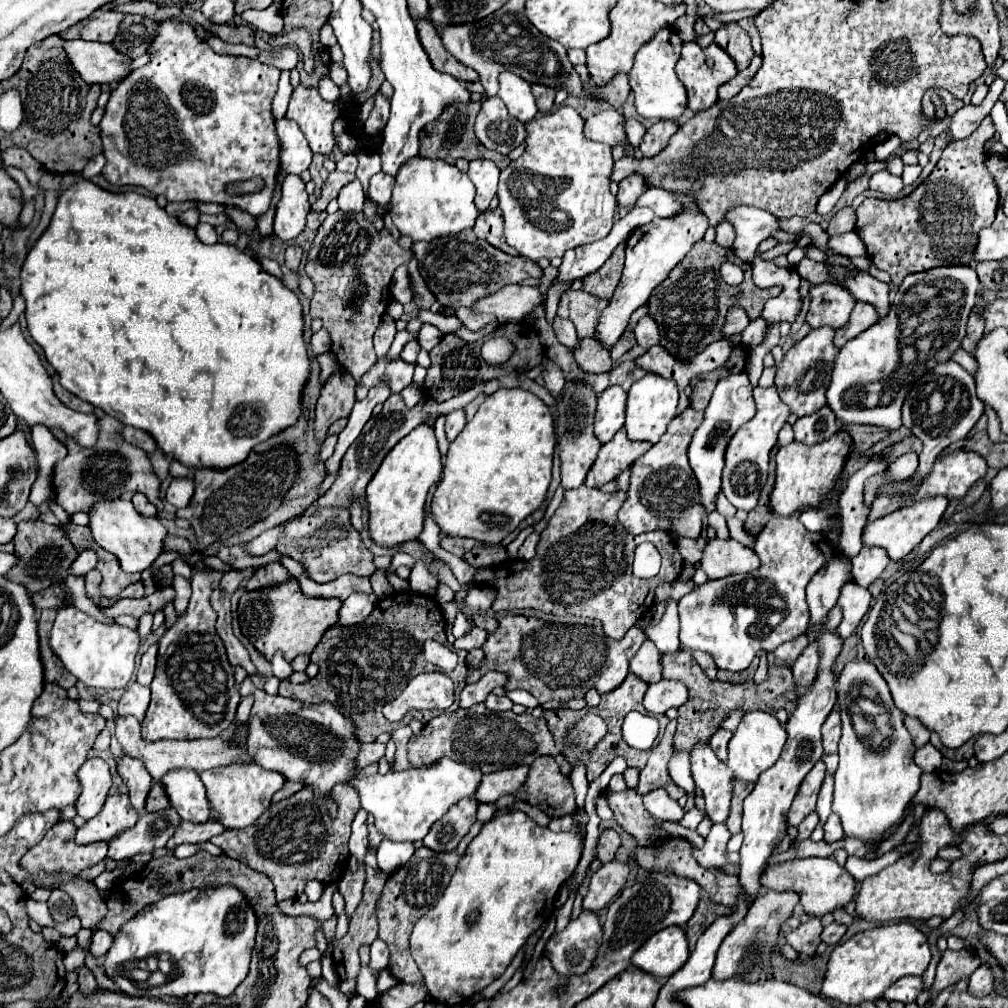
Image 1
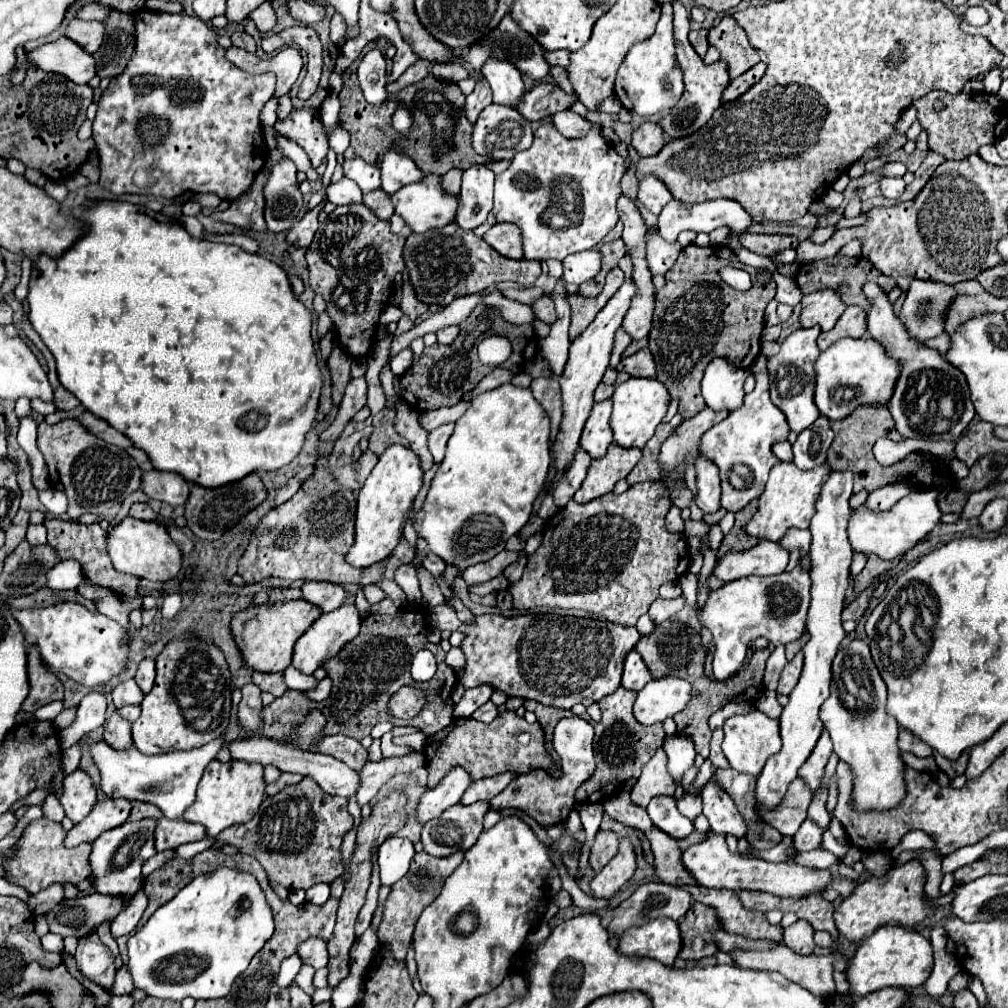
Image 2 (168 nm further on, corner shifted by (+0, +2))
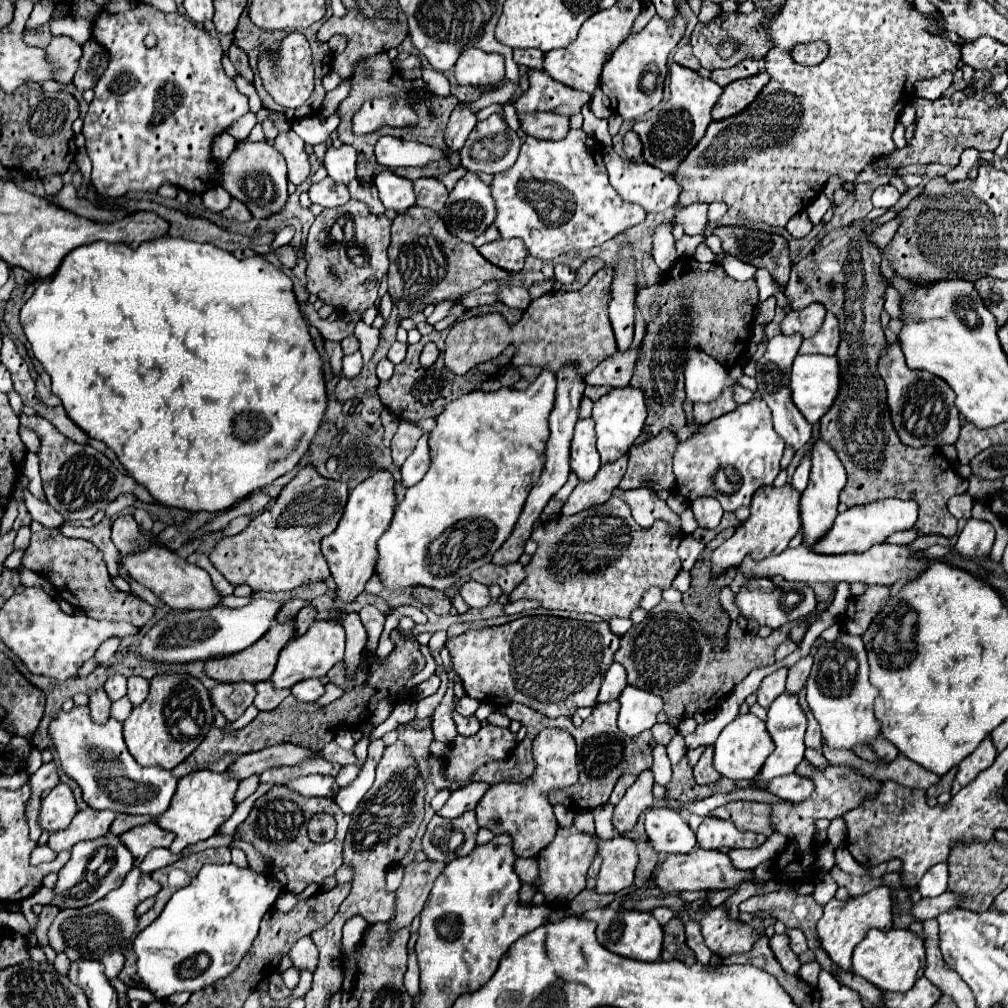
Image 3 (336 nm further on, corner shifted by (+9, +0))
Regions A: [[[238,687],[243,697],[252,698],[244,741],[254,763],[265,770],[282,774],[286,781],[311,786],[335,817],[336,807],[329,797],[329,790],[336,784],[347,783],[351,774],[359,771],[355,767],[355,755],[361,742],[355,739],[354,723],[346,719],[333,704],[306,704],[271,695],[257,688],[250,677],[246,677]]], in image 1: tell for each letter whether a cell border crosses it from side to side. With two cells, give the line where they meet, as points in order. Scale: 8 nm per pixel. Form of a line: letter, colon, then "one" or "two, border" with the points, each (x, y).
A: one

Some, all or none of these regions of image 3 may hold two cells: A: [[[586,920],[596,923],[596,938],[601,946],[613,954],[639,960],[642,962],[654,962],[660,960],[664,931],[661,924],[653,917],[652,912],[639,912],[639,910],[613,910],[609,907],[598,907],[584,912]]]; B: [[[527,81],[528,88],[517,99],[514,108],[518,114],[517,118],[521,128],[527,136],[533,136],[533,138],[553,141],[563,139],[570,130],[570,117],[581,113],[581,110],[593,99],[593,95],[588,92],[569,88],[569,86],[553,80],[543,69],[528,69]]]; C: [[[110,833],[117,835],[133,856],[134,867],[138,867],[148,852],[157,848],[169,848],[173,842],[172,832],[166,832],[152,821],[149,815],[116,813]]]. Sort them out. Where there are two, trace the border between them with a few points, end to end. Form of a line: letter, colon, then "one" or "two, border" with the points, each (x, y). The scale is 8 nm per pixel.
A: one
B: two, border (518, 114), (533, 111), (552, 111), (569, 117)
C: two, border (152, 821), (136, 825), (117, 836)

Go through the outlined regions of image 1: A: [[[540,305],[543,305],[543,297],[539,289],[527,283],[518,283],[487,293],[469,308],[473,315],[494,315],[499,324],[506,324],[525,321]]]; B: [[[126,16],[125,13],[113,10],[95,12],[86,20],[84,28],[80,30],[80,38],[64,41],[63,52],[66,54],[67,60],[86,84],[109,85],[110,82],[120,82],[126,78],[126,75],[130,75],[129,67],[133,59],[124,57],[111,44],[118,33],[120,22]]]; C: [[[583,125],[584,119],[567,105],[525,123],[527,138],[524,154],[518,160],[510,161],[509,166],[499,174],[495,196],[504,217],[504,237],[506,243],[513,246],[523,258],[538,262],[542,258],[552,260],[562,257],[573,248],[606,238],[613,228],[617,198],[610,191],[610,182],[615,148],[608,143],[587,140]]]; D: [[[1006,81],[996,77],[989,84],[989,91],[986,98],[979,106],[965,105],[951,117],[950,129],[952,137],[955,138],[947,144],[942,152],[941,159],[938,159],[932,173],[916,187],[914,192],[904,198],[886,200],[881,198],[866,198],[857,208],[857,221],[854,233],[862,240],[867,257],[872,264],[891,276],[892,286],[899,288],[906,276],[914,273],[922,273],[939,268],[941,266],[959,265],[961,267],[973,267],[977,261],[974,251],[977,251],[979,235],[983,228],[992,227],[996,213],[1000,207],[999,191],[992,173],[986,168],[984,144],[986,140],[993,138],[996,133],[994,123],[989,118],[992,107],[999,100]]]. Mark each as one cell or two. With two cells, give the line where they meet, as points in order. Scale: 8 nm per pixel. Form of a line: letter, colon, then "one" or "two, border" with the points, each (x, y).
A: one
B: two, border (79, 38), (95, 42), (110, 43)
C: one
D: two, border (988, 117), (968, 136), (955, 139)

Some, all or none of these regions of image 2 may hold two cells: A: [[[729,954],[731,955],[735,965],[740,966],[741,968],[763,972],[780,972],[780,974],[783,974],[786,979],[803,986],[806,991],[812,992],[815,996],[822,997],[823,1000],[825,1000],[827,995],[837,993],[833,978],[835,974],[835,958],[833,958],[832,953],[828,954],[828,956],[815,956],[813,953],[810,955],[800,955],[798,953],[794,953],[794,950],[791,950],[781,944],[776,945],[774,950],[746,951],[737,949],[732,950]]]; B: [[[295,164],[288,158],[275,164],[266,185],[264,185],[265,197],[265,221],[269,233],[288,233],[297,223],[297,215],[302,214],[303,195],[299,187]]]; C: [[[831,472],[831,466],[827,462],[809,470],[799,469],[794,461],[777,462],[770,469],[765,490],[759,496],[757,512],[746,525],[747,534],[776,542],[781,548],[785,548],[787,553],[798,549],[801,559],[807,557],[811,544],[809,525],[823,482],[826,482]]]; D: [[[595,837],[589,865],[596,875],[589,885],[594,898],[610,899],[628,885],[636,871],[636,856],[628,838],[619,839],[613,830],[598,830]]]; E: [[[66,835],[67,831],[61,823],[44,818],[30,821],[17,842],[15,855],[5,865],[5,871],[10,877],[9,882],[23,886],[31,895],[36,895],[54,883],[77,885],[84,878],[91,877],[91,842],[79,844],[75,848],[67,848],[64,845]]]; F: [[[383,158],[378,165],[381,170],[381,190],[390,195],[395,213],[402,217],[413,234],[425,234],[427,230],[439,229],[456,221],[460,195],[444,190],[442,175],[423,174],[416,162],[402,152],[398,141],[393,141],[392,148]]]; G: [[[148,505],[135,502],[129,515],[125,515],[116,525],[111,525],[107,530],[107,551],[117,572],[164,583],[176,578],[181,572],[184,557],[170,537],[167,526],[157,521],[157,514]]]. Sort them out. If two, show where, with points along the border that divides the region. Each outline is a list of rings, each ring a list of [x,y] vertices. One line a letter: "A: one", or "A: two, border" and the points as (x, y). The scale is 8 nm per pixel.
A: one
B: one
C: two, border (808, 528), (790, 528), (778, 542)
D: two, border (620, 839), (617, 852), (596, 873)
E: one
F: two, border (423, 174), (421, 178), (404, 185), (390, 195)
G: two, border (129, 515), (142, 520), (156, 520)

